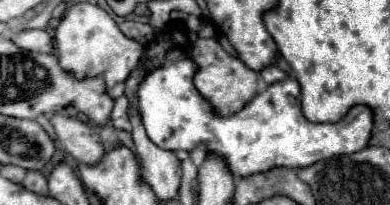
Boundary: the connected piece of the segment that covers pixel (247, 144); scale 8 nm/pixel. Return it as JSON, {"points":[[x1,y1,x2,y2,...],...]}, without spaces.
{"points":[[175,46,165,54,163,64,151,70,139,84,141,122,149,140,163,150,191,152,197,146,205,146,209,154,225,160,235,178,245,178,245,174,269,170,269,166,305,168,319,160,359,152,369,142,373,114,367,106,351,108,349,114,335,124,313,124,301,114,299,82,295,78,285,78,257,94,243,110,221,116,195,88,195,74,197,62,193,62,191,48]]}

